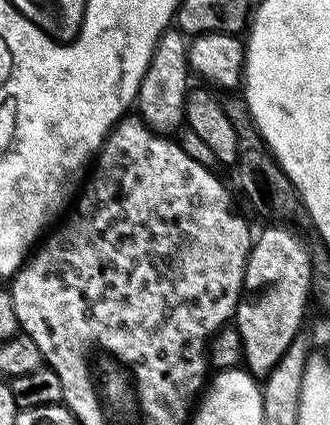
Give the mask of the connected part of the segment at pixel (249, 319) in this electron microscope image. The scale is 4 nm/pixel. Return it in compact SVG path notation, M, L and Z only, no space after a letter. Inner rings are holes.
M271 224L275 226L267 226L263 231L258 231L257 237L251 243L251 255L247 257L247 267L245 268L245 280L243 281L243 297L239 300L239 307L235 309L235 317L233 319L233 327L240 334L240 344L243 346L242 361L245 363L246 369L250 370L256 376L266 376L277 364L277 360L281 360L281 356L285 356L285 348L289 348L289 344L293 344L293 340L304 329L303 313L307 310L307 298L312 297L311 289L311 251L308 243L303 243L297 235L291 230L286 230L286 225Z

